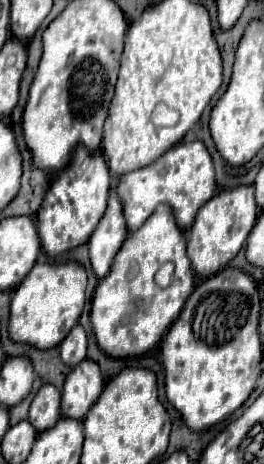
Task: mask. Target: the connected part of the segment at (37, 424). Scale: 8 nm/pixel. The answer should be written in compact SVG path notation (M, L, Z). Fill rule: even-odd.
M44 384L30 404L28 420L38 432L42 432L54 426L58 418L60 418L60 392L52 384Z

